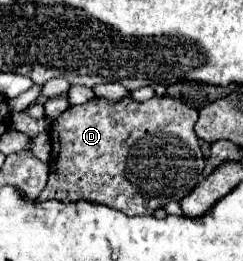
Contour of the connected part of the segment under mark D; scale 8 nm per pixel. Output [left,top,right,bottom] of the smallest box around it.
[36,97,206,215]

